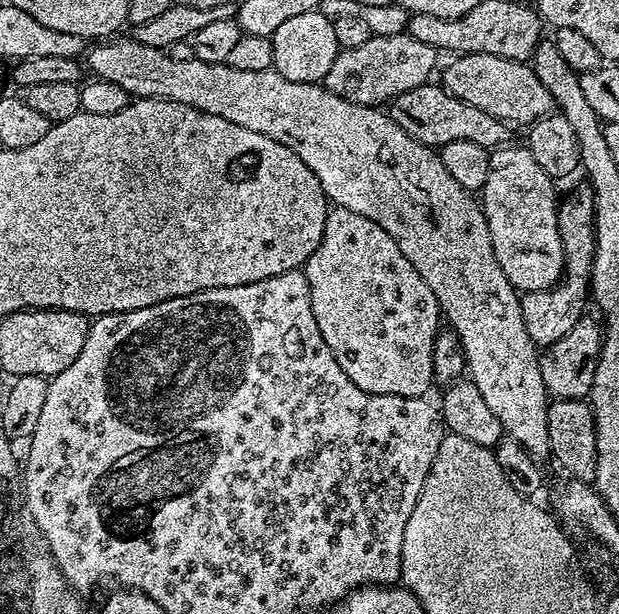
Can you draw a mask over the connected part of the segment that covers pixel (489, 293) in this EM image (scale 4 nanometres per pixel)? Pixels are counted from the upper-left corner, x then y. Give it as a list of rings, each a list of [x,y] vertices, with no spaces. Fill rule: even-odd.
[[[117,39],[102,40],[94,44],[97,45],[94,49],[92,46],[88,50],[87,69],[93,77],[119,83],[119,87],[125,88],[134,98],[158,97],[164,101],[190,105],[199,111],[219,115],[227,119],[227,123],[239,123],[239,127],[247,127],[247,131],[259,131],[275,139],[275,143],[283,143],[295,151],[307,167],[311,167],[326,198],[336,208],[355,211],[355,215],[363,215],[371,219],[371,223],[379,223],[379,227],[383,227],[383,231],[399,243],[399,251],[407,255],[415,271],[423,275],[423,283],[431,287],[442,318],[447,325],[449,321],[448,328],[456,333],[461,344],[468,380],[479,387],[479,395],[483,395],[487,407],[491,407],[491,415],[499,419],[504,436],[522,445],[535,459],[550,456],[547,394],[543,387],[543,375],[539,375],[539,349],[531,335],[527,335],[518,290],[508,281],[495,259],[487,219],[474,194],[451,179],[451,171],[443,167],[440,156],[430,146],[411,139],[403,127],[389,118],[384,108],[351,103],[326,89],[324,84],[292,81],[279,75],[274,68],[239,71],[239,67],[201,62],[197,57],[173,59],[164,48],[145,46],[132,39],[113,40]]]

